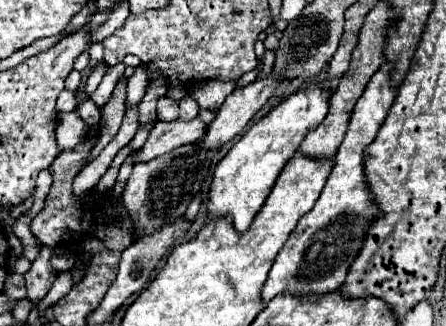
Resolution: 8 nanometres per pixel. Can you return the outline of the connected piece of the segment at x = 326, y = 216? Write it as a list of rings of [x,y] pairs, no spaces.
[[[382,65],[370,79],[366,91],[358,99],[344,141],[338,147],[334,167],[326,179],[322,195],[318,197],[312,211],[308,211],[288,237],[286,245],[276,255],[276,261],[270,269],[270,275],[262,287],[262,303],[268,305],[278,293],[288,291],[292,297],[322,297],[336,291],[350,269],[350,263],[358,255],[368,223],[376,217],[376,205],[372,203],[364,167],[362,151],[368,143],[374,141],[378,127],[388,115],[390,105],[394,103],[396,91],[390,89],[390,65]]]

